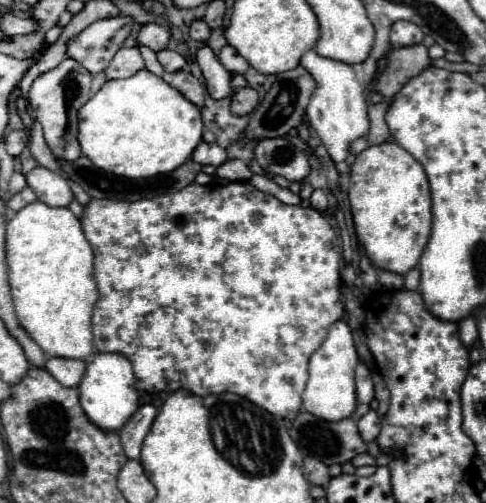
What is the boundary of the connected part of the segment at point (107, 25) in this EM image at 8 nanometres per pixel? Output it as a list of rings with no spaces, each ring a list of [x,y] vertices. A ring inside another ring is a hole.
[[[128,16],[98,20],[68,42],[66,56],[78,60],[92,74],[104,72],[122,42],[130,36],[132,24],[132,18]]]

